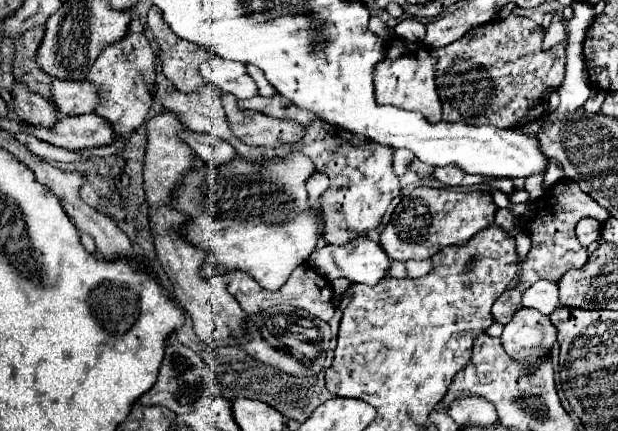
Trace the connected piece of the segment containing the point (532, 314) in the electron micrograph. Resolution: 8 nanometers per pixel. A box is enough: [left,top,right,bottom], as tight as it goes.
[500,307,556,369]

